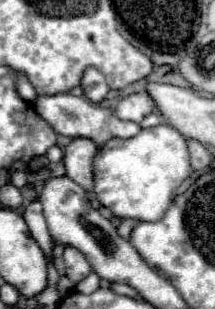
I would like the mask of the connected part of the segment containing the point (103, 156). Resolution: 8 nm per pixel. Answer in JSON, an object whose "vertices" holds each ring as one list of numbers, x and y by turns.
{"vertices":[[167,124,145,128,133,138,111,138,93,158,95,196,121,220,159,220,173,202,175,190,191,174,187,140]]}

